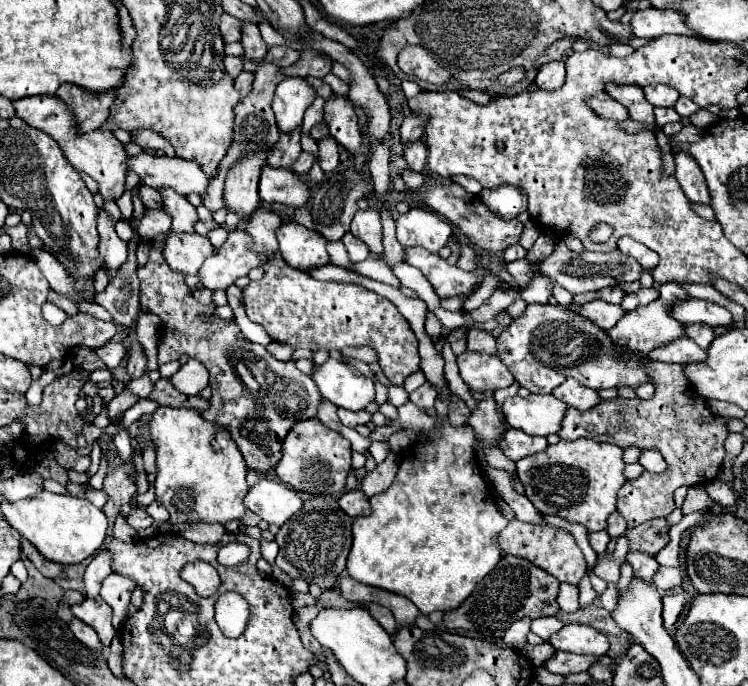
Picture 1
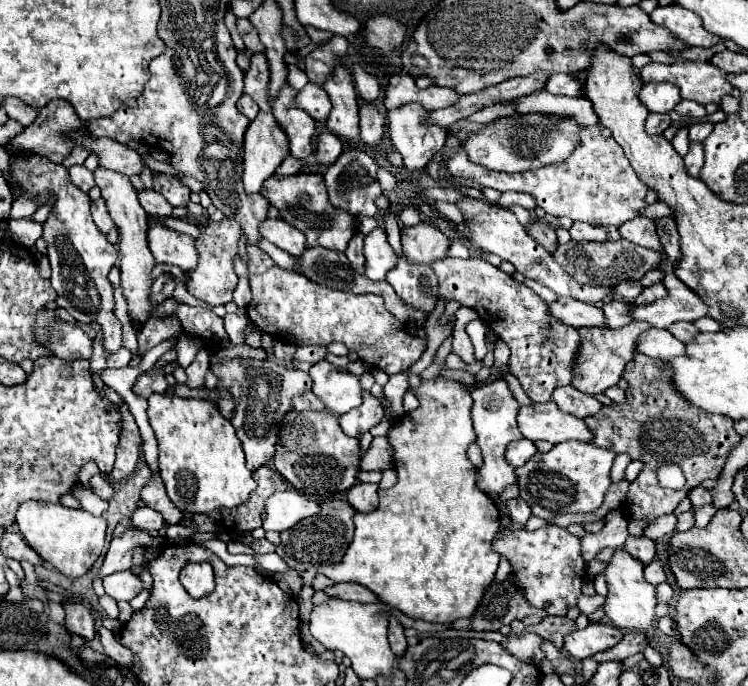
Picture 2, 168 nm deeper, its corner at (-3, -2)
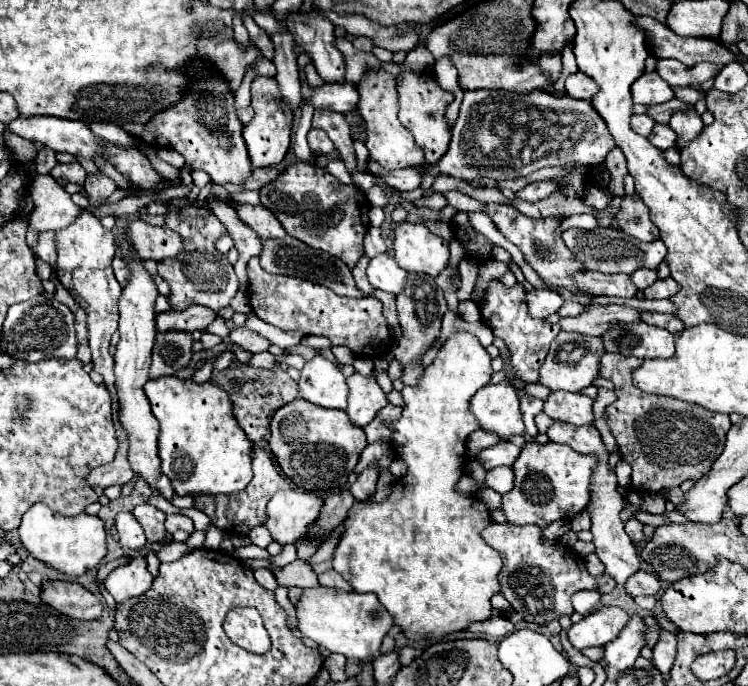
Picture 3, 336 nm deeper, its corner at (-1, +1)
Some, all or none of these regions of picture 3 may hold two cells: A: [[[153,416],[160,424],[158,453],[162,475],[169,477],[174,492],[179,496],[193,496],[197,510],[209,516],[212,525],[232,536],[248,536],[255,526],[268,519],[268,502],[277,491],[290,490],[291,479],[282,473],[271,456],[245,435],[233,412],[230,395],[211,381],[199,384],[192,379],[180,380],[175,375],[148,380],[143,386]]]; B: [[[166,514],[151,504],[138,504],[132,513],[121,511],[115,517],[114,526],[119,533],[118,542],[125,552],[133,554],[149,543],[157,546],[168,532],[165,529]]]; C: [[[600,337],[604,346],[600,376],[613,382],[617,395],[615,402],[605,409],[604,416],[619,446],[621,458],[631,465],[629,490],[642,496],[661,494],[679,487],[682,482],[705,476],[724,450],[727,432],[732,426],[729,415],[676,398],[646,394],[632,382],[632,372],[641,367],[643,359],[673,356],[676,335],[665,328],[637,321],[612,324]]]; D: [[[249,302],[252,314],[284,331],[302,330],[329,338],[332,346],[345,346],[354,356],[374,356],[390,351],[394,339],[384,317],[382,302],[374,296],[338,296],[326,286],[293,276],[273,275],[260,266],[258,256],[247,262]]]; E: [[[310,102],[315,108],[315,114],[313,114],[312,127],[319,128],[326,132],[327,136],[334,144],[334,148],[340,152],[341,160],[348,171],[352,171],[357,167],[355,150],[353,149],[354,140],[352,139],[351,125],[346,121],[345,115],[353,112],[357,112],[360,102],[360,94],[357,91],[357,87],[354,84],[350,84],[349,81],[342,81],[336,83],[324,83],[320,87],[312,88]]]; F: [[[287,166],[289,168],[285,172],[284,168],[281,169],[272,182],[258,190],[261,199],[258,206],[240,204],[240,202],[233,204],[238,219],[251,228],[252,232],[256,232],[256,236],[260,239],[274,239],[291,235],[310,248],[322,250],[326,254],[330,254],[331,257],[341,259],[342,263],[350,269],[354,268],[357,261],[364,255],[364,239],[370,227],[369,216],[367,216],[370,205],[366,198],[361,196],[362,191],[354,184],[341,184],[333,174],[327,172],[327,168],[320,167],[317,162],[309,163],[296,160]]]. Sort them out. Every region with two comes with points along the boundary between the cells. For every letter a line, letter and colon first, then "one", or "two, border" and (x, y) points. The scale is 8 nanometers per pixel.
A: two, border (254, 445), (250, 449), (251, 479), (242, 490), (228, 494), (197, 494), (193, 496)
B: two, border (132, 512), (132, 515), (142, 527), (144, 538), (147, 542)
C: two, border (604, 353), (616, 352), (623, 355), (634, 355), (642, 359)
D: one
E: two, border (315, 109), (328, 108), (344, 115)
F: two, border (260, 204), (264, 205), (277, 218), (286, 234)

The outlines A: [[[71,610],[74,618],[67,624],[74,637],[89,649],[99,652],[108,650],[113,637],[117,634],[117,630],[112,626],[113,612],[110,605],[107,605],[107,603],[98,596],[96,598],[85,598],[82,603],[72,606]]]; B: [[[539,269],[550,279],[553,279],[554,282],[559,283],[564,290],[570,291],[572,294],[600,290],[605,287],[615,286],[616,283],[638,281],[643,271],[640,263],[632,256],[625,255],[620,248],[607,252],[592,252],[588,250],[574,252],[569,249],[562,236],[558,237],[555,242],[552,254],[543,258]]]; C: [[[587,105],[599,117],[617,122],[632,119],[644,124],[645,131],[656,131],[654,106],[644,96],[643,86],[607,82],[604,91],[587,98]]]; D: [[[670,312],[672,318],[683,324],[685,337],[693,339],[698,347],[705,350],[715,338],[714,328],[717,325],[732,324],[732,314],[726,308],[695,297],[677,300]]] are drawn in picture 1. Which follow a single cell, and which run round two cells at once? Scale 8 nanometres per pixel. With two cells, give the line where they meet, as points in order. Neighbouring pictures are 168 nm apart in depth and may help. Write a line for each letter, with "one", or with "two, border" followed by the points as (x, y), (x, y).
A: two, border (74, 617), (76, 616), (81, 619), (96, 633), (104, 649)
B: one
C: two, border (603, 91), (625, 108), (628, 118)
D: two, border (683, 324), (703, 322), (713, 328)

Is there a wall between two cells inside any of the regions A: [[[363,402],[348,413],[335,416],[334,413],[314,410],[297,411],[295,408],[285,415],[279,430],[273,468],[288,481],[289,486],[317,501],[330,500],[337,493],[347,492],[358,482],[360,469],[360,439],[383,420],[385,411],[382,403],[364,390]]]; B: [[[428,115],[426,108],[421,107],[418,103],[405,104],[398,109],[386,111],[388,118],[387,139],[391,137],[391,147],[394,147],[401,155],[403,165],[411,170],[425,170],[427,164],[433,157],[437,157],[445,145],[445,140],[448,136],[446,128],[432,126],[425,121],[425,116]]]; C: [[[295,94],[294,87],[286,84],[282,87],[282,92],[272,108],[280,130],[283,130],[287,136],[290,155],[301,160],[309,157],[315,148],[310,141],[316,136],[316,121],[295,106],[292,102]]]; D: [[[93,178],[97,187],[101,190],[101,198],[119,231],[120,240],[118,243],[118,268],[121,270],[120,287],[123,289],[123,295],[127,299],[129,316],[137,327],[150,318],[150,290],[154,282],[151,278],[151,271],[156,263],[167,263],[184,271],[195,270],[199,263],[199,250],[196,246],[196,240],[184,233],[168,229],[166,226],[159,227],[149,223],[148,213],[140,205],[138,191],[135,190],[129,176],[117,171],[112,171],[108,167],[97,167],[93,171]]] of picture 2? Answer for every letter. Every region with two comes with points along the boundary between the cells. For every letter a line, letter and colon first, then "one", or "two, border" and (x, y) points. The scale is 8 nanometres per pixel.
A: two, border (338, 416), (340, 428), (351, 437), (358, 438)
B: one
C: one
D: two, border (149, 223), (146, 231), (146, 240), (148, 249), (156, 262)

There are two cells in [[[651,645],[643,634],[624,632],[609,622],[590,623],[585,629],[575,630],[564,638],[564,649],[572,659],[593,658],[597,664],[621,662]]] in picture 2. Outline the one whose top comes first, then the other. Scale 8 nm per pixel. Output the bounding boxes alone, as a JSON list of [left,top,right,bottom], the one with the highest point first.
[[564,622,624,660],[592,632,651,664]]

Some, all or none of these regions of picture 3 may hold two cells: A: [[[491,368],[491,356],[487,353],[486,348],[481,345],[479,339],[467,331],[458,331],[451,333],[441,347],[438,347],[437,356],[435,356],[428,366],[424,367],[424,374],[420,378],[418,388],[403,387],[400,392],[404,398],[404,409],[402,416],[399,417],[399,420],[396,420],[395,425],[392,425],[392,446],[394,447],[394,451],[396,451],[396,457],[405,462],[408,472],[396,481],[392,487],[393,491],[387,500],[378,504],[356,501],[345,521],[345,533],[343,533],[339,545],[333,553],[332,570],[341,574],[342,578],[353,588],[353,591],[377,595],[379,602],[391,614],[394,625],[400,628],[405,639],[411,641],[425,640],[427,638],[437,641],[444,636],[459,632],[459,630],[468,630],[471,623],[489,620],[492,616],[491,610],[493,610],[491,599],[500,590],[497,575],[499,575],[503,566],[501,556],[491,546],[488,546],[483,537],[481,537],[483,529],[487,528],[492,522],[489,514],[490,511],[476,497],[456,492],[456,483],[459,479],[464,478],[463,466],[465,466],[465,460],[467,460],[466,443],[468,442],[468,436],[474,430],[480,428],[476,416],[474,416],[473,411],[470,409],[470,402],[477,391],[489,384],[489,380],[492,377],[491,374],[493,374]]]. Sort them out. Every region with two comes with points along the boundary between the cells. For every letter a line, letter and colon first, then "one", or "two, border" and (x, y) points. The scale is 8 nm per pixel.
A: one

